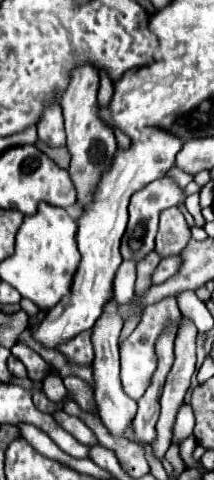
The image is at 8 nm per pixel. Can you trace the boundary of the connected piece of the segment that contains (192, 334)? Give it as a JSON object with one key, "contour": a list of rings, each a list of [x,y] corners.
{"contour":[[[182,316],[178,324],[178,334],[176,334],[176,362],[166,378],[166,386],[160,398],[162,404],[162,414],[156,424],[158,438],[152,442],[156,458],[162,458],[170,446],[170,434],[172,434],[172,424],[176,418],[176,412],[180,404],[184,402],[184,394],[190,388],[190,378],[196,370],[196,326],[190,318]]]}

